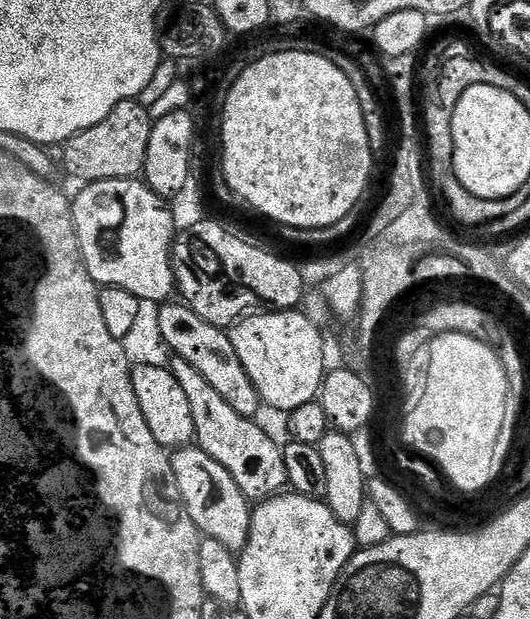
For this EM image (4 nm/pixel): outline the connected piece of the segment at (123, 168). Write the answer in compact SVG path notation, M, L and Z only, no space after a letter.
M138 98L120 102L120 106L116 106L108 118L104 118L104 122L96 122L96 126L76 133L61 145L62 164L67 174L86 184L141 177L146 166L148 138L154 129L152 115L142 102Z

